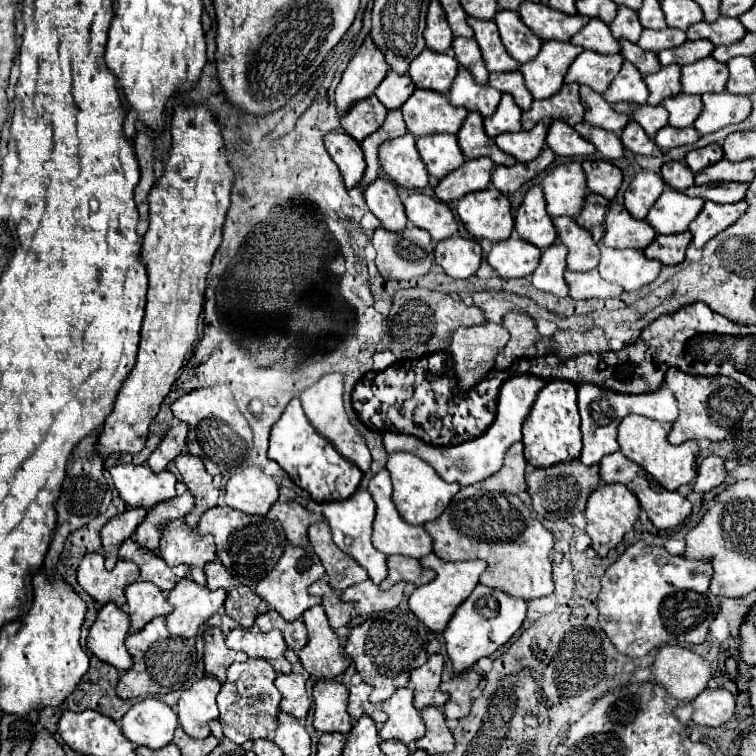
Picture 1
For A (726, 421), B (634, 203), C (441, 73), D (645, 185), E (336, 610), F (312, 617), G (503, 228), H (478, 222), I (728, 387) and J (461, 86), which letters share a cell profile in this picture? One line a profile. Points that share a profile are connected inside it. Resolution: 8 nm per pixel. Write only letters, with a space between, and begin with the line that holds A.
A I
B D
C
E
F
G H
J

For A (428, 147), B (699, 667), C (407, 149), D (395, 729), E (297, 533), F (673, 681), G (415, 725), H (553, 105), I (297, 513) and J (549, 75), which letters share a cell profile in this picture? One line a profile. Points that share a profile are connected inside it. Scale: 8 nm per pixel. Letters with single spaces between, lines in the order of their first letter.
A
B F
C
D G
E I
H
J

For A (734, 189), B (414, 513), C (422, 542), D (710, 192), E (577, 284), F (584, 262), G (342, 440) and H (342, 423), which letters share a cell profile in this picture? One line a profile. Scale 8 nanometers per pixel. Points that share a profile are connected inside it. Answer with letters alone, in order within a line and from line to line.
A D
B
C
E
F
G H

